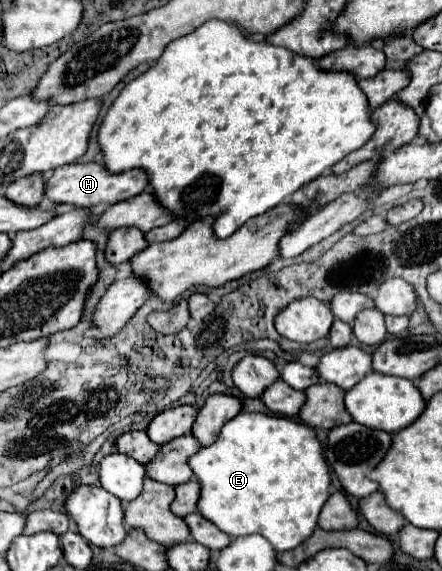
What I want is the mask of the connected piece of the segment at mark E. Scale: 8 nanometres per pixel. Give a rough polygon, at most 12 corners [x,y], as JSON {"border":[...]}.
{"border":[[241,412],[187,462],[199,514],[277,552],[329,496],[315,430]]}

